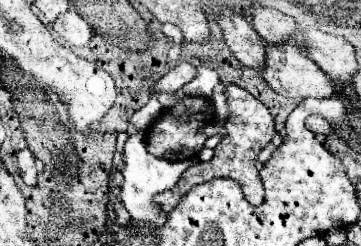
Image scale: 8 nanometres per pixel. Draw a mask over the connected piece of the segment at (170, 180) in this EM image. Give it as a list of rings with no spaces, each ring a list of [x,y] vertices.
[[[134,132],[130,134],[130,138],[124,144],[124,182],[120,186],[120,202],[122,206],[128,210],[128,214],[132,216],[132,220],[144,220],[144,222],[154,222],[154,224],[164,224],[166,216],[162,214],[162,210],[152,202],[156,194],[164,192],[166,188],[172,188],[184,170],[188,170],[194,164],[194,160],[182,160],[182,162],[170,162],[170,160],[162,160],[156,158],[152,154],[146,152],[144,146],[144,134],[142,132]]]

